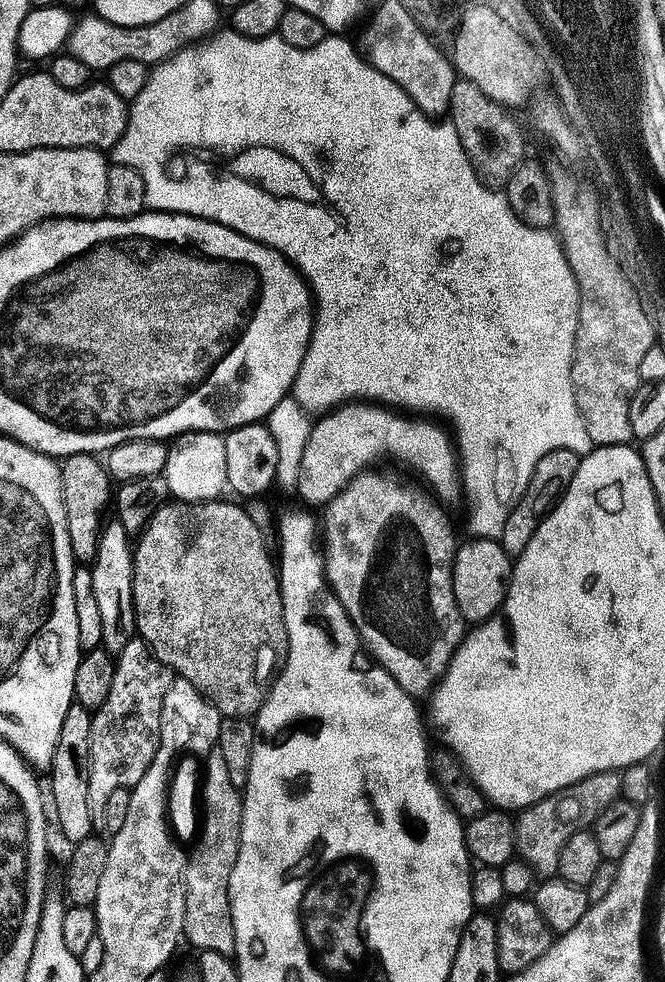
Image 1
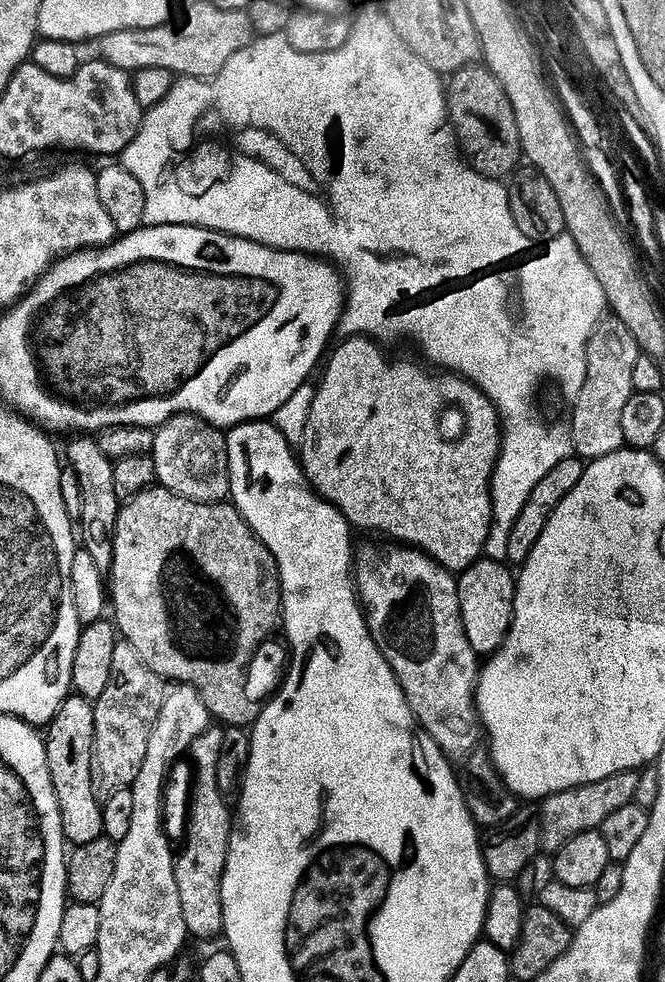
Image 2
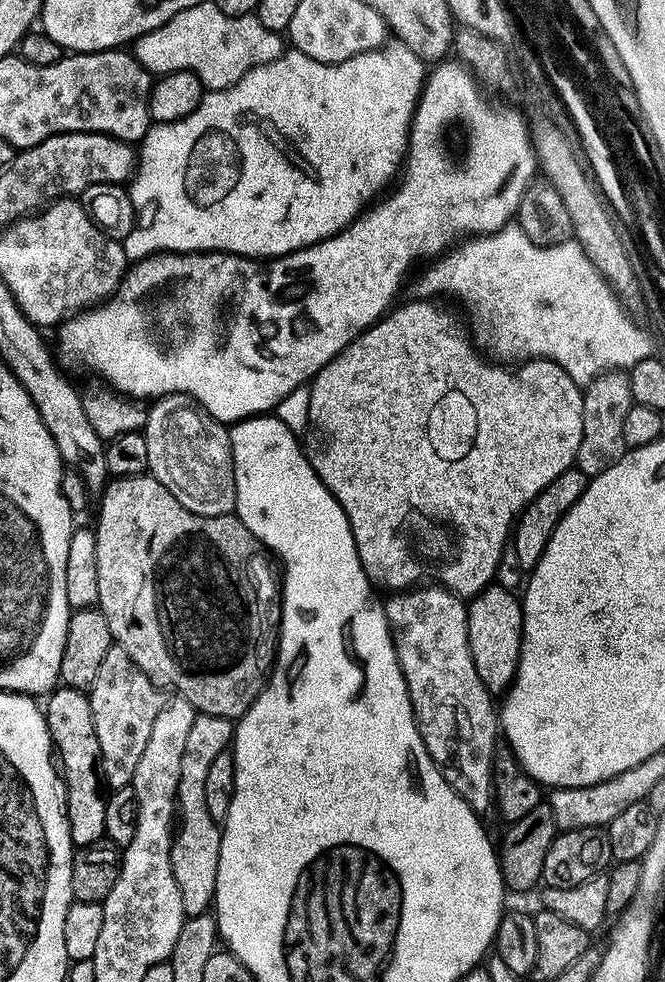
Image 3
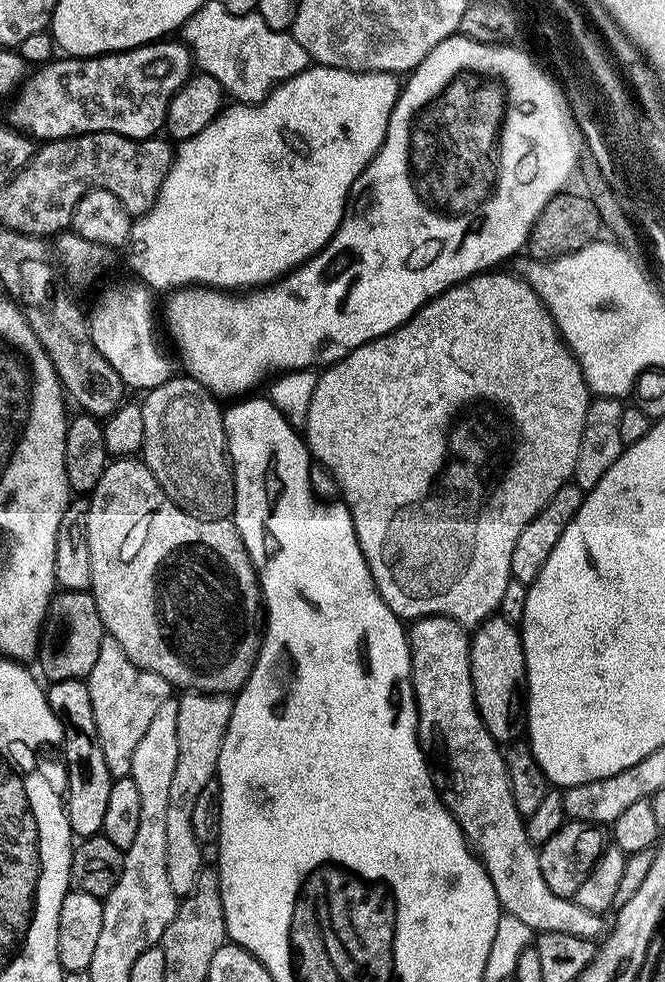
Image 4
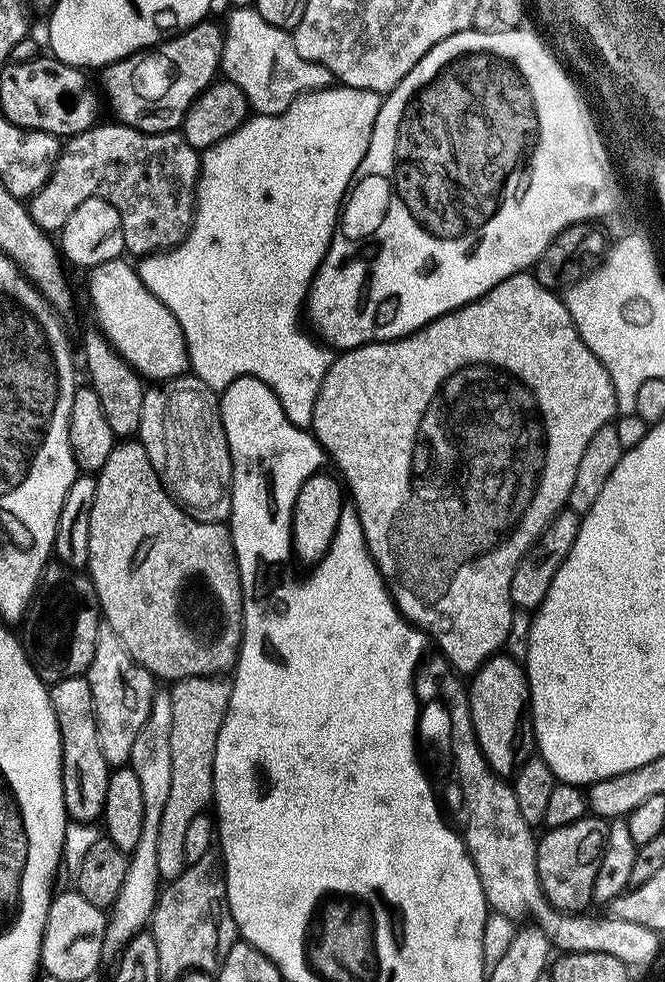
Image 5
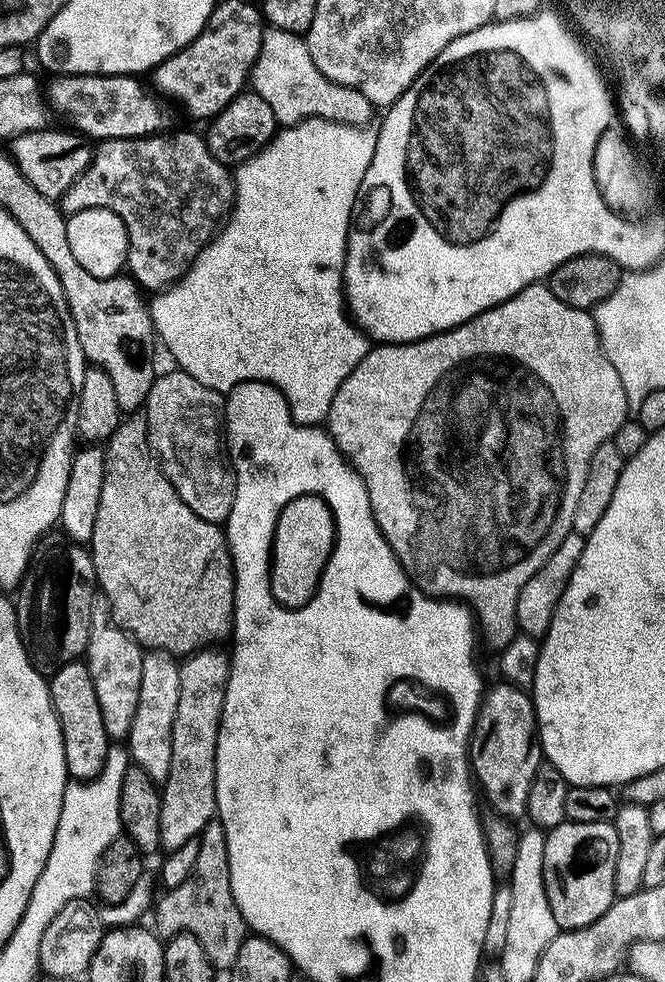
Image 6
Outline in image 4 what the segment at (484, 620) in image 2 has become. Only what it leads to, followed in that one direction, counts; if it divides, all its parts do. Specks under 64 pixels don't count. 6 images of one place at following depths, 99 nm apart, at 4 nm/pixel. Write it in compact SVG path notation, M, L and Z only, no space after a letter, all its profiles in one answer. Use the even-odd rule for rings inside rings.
M497 614L475 629L470 643L476 708L482 714L482 722L486 722L486 730L490 730L497 744L515 744L526 728L526 704L521 696L528 682L528 667L521 629Z

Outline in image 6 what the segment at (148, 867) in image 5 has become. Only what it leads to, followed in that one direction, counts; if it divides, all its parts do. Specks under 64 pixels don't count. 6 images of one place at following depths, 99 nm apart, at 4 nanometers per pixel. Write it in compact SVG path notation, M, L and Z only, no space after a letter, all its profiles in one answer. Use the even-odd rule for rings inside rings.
M149 651L142 662L142 686L138 714L130 730L126 747L133 765L146 774L158 785L168 780L170 766L174 766L174 718L178 714L178 702L182 688L180 664L167 652Z

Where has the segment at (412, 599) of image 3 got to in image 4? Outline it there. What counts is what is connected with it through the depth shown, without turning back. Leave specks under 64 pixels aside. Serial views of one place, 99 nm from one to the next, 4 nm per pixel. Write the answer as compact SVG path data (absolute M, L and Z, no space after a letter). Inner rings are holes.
M427 616L411 625L410 643L412 689L416 692L419 727L425 733L436 732L444 747L448 768L464 799L464 804L454 808L455 818L468 839L469 848L490 874L501 909L524 922L536 934L553 932L590 941L603 937L606 932L604 916L582 910L575 899L554 894L550 886L546 886L537 845L530 842L526 820L515 805L512 773L505 753L490 730L486 730L486 722L482 722L482 714L476 708L469 633L457 620Z

